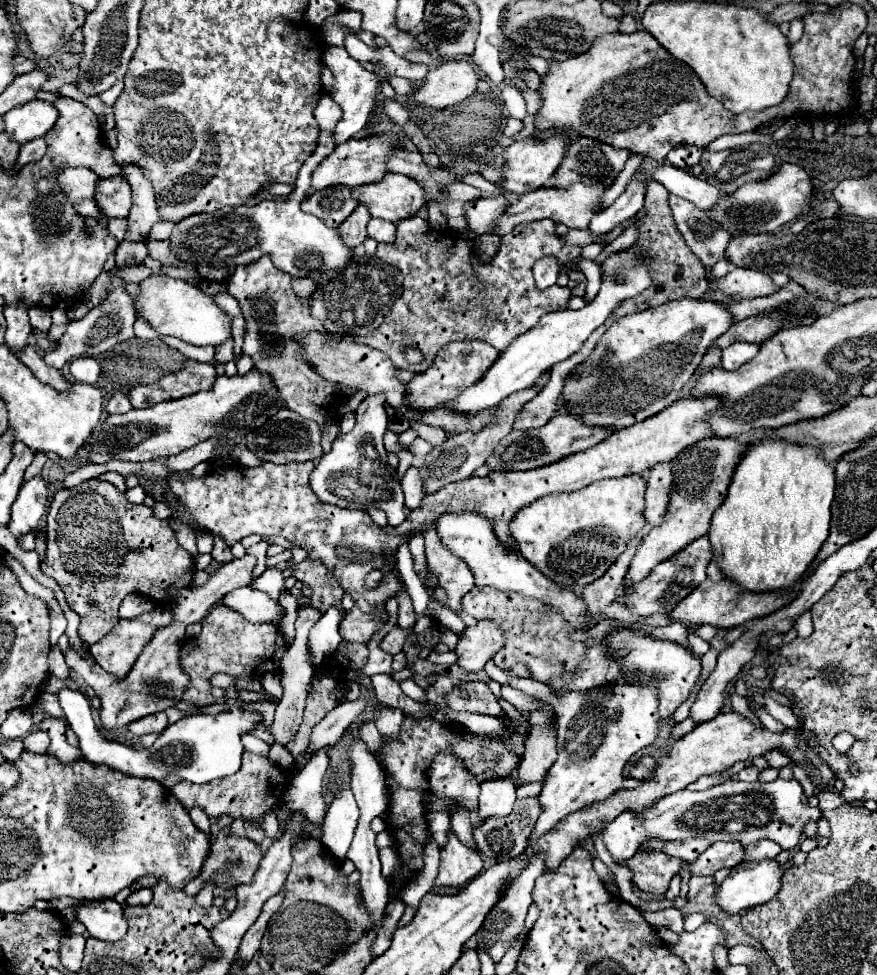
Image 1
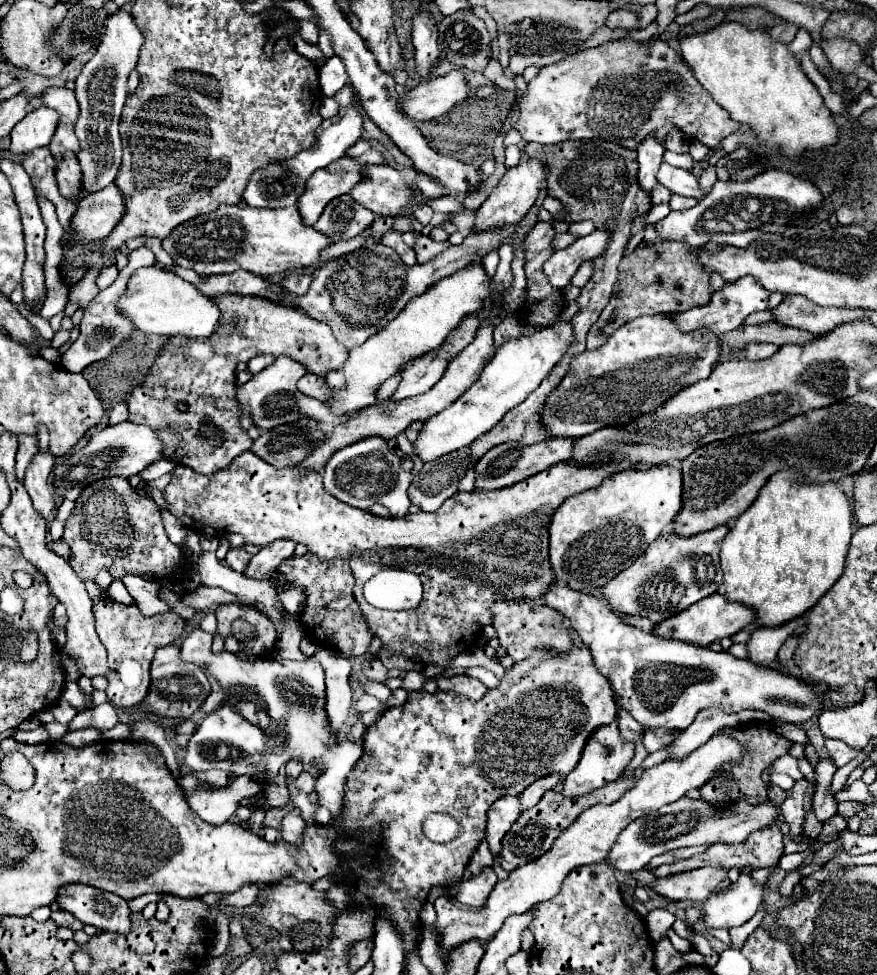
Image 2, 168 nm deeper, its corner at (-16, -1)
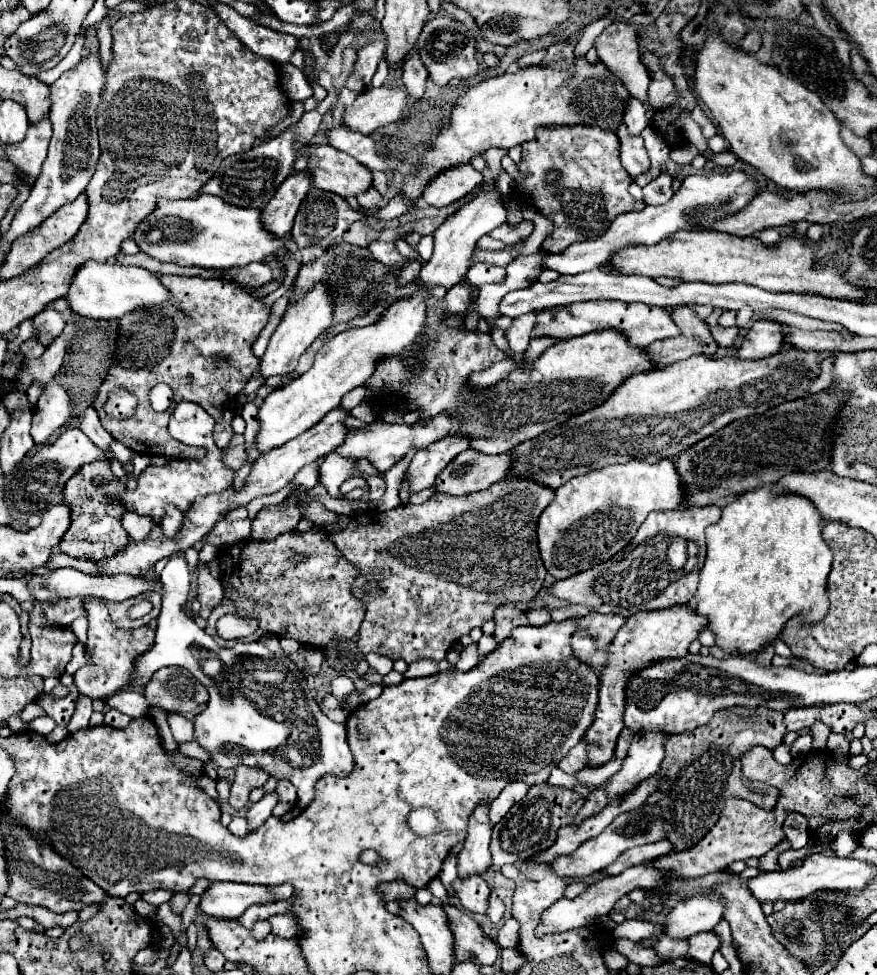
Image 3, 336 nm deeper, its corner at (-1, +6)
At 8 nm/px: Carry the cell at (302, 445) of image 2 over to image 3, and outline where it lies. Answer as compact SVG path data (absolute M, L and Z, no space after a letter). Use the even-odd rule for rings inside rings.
M233 436L229 446L225 448L225 462L233 466L233 470L239 470L247 462L247 450L245 450L245 438L243 436Z

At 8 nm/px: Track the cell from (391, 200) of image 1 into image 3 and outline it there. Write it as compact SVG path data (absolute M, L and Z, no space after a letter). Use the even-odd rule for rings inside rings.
M313 144L307 156L307 170L313 176L313 186L319 190L347 198L359 196L373 186L371 170L365 164L329 144Z

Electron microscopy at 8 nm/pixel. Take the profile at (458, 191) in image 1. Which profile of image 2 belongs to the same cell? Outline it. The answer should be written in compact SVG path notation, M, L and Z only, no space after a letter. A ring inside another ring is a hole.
M422 175L422 177L418 177L418 181L416 181L416 191L420 191L424 197L440 197L440 195L444 195L444 191L442 191L442 187L438 185L438 183L434 183L434 181L428 181L428 175Z

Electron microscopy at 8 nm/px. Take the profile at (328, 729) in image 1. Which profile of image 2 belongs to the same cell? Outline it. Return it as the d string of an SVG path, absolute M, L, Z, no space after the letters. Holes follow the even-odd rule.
M306 771L294 783L296 783L296 789L302 791L302 793L312 793L314 791L314 779L310 779L310 773L306 773Z

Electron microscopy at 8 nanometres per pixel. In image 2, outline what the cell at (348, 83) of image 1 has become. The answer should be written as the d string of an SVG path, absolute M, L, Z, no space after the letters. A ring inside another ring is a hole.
M348 83L346 87L342 87L336 95L334 101L338 103L338 121L324 121L320 125L320 129L316 129L316 141L314 147L310 151L304 153L296 153L296 157L288 157L288 161L278 161L272 165L266 165L264 169L256 169L256 173L252 173L252 177L248 179L248 185L244 189L244 197L242 201L250 207L270 207L270 209L278 209L278 207L290 207L296 205L298 197L304 193L304 185L308 181L308 177L322 169L328 167L332 161L340 159L348 147L352 147L362 133L362 117L358 115L358 111L354 109L354 101L356 101L356 91L354 87Z

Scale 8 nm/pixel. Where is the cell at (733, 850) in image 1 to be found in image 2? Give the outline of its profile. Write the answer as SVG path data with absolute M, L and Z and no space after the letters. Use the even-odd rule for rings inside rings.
M702 867L664 879L654 879L650 889L670 901L706 901L724 877L726 869Z

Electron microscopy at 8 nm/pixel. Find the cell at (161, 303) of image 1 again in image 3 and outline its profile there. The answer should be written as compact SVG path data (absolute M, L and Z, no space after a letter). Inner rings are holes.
M87 262L87 266L81 266L81 270L75 274L67 298L69 308L79 316L93 320L117 320L135 310L163 306L173 300L173 294L159 282L159 278L153 272L141 266Z

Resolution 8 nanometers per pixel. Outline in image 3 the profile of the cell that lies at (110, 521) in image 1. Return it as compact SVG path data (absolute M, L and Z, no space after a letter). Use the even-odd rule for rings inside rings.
M93 462L81 466L77 474L65 484L63 490L63 504L69 506L71 514L71 526L65 532L65 536L59 542L59 550L63 554L69 554L73 558L83 558L83 560L109 560L113 558L123 546L131 542L127 530L121 524L121 518L125 512L125 504L121 502L121 494L125 492L125 484L111 472L107 462ZM95 478L103 478L103 484L95 484Z

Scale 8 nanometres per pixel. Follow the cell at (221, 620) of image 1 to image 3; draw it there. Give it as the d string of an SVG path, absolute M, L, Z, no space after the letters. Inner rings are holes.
M201 564L199 568L197 568L197 572L199 572L199 588L197 588L197 598L199 598L199 602L201 602L201 610L199 610L199 616L201 618L209 618L209 614L211 614L211 610L215 608L215 606L219 606L221 602L223 602L223 588L221 588L221 582L217 580L217 578L213 578L211 574L209 574L209 570Z

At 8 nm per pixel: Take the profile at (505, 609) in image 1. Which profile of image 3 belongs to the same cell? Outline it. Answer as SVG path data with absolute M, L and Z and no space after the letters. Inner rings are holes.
M507 602L507 604L499 606L495 610L495 618L493 620L495 620L495 634L493 636L495 636L497 644L505 642L509 638L509 634L511 634L513 628L523 626L523 624L529 624L527 612L525 610L519 610L513 602Z

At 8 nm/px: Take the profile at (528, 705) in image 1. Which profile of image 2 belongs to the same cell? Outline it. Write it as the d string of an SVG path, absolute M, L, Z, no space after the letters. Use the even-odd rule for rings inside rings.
M548 775L548 777L542 777L542 779L538 779L536 783L532 783L532 785L520 795L520 807L522 807L522 811L534 807L534 805L542 799L542 795L544 795L546 791L554 789L554 785L558 783L558 777L560 777L560 775Z

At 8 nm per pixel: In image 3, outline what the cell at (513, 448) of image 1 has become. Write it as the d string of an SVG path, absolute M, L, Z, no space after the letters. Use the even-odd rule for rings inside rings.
M469 448L455 456L449 466L437 476L435 488L437 492L453 496L485 490L509 474L513 458L513 452L489 456Z

